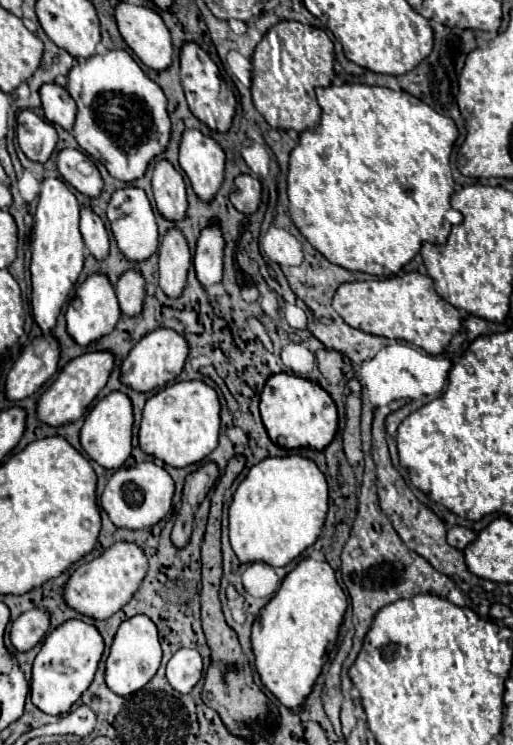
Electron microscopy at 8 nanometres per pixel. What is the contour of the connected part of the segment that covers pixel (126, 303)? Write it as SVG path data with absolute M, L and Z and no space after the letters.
M135 270L125 272L115 286L115 294L117 294L117 300L119 300L121 314L137 316L143 310L143 298L145 298L143 276Z

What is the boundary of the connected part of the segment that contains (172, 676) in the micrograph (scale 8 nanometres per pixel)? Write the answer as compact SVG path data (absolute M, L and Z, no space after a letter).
M179 648L171 660L167 662L165 670L167 682L181 694L187 694L193 690L193 686L203 676L203 660L197 650L191 648Z

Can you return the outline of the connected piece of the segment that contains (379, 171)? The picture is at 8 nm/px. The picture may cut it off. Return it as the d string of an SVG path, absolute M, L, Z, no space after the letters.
M341 84L341 86L327 86L317 88L317 102L321 106L321 122L317 128L305 130L299 136L299 144L293 148L289 158L289 174L287 174L287 196L289 196L289 216L299 232L309 240L309 244L319 250L331 264L337 264L347 270L367 272L371 276L391 276L397 274L421 248L421 242L431 240L433 244L443 244L455 224L463 220L463 216L451 208L449 198L453 194L453 176L449 166L449 156L453 144L457 140L457 126L449 116L437 114L431 106L421 102L419 98L399 90L381 88L381 86L365 86L365 84Z

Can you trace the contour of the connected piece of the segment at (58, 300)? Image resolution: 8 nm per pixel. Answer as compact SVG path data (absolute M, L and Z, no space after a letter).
M47 178L41 184L39 204L35 212L35 228L33 228L33 258L31 258L31 306L33 318L43 332L51 332L55 328L57 314L69 292L73 290L81 270L83 270L83 240L79 232L79 202L69 190L69 186L59 178Z

